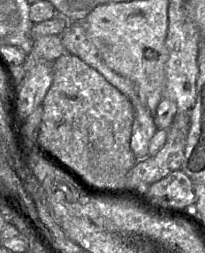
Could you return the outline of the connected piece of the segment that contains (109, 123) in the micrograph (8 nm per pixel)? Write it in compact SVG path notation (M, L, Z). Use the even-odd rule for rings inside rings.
M67 52L53 62L53 81L41 106L40 145L57 156L83 182L97 190L129 189L123 185L126 175L137 162L131 149L134 113L132 103L121 91L96 69Z

